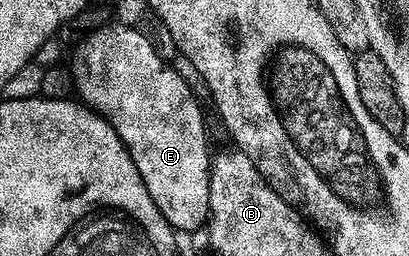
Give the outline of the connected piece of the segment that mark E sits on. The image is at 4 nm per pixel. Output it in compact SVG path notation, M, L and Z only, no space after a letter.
M108 24L91 31L76 43L75 49L71 69L76 93L81 93L80 101L115 128L131 160L135 160L135 168L139 168L139 176L143 176L143 184L147 184L147 192L151 192L155 208L163 212L174 231L197 230L200 226L202 229L209 221L211 149L205 139L205 118L201 115L201 106L188 80L173 64L161 58L155 48L151 48L147 36L120 24Z

